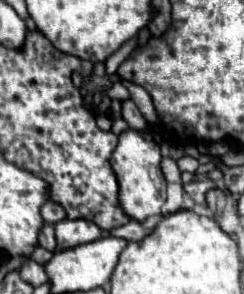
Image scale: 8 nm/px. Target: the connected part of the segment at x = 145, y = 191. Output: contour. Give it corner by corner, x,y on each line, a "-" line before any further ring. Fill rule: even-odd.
129,129
119,135
119,145
111,155
111,167
119,183
119,207
133,221
145,221
159,215
165,203
165,177
161,173
161,153
155,141
145,141
137,131

